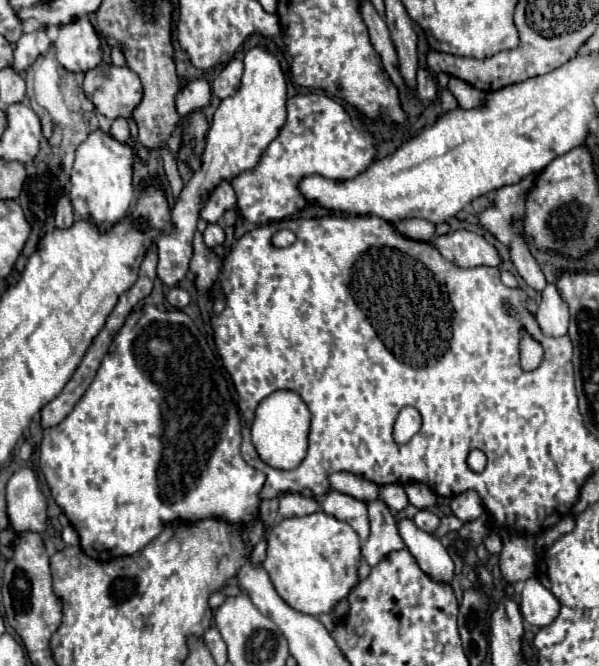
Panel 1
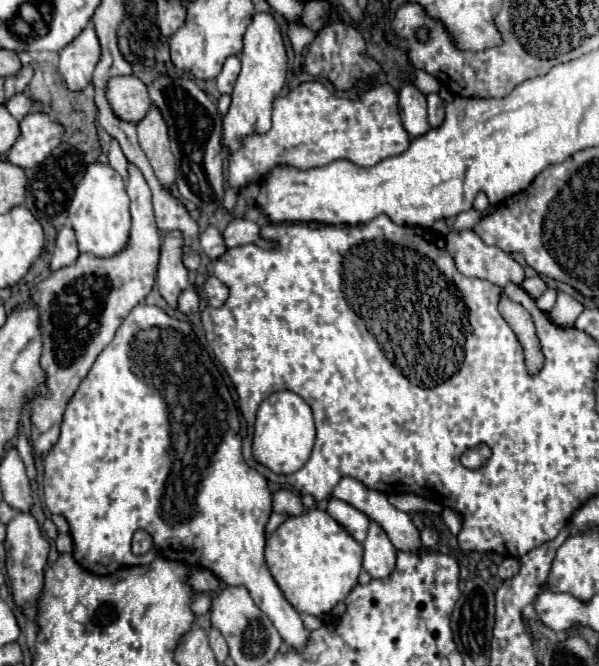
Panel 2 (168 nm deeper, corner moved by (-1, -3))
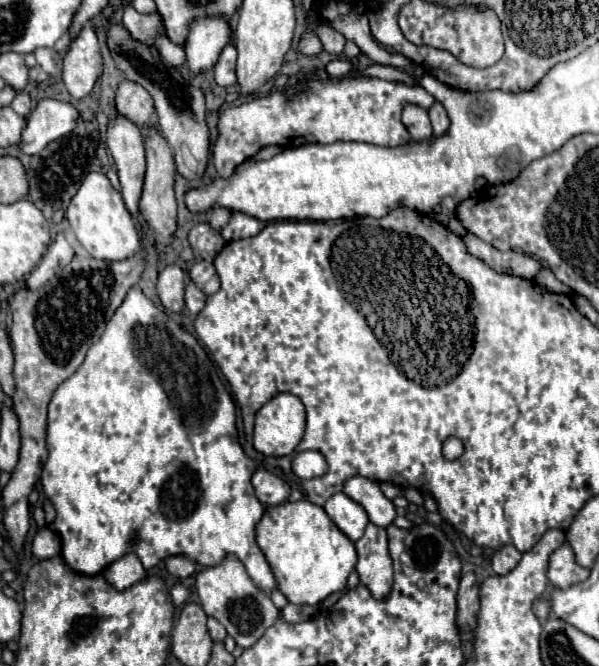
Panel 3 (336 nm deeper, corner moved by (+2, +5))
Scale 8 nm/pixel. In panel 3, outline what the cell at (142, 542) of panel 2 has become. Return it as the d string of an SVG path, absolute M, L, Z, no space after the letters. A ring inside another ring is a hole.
M125 554L121 560L113 562L105 572L103 572L105 580L117 588L117 590L125 590L133 584L137 584L139 580L145 578L145 570L141 566L141 562L137 560L137 556L133 554Z

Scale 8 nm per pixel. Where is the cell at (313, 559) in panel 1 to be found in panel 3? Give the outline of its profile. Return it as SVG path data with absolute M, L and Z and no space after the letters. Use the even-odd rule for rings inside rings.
M309 500L283 502L265 510L255 526L257 544L263 550L283 596L293 604L319 604L331 592L345 590L347 576L357 564L353 542L331 522L327 512Z

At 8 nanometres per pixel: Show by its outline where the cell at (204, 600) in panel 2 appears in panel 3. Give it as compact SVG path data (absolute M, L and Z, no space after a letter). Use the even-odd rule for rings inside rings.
M175 584L173 588L171 588L171 600L173 600L173 604L175 606L181 606L185 600L187 600L187 596L189 596L189 590L183 586L183 584Z

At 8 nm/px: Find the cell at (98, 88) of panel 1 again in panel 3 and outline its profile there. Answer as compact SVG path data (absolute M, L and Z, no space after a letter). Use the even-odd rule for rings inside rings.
M121 80L117 94L115 94L115 104L117 104L117 112L133 120L133 124L137 126L149 124L155 112L153 98L149 96L149 92L129 80Z

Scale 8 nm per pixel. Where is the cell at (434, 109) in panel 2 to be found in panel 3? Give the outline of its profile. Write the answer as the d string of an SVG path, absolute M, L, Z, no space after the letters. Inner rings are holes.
M435 102L435 104L429 108L429 120L431 120L433 132L435 132L437 136L447 134L447 130L449 130L449 116L447 116L445 108L443 108L439 102Z

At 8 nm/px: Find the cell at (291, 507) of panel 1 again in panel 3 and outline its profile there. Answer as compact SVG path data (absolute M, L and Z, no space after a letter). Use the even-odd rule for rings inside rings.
M257 468L251 482L255 488L255 496L267 506L283 504L289 498L289 484L279 476L267 472L265 468Z

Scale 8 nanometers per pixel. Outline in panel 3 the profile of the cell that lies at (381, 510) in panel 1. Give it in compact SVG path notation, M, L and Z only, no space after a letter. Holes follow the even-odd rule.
M369 524L363 538L355 542L357 548L357 574L373 598L385 600L393 586L393 564L387 550L385 528Z

